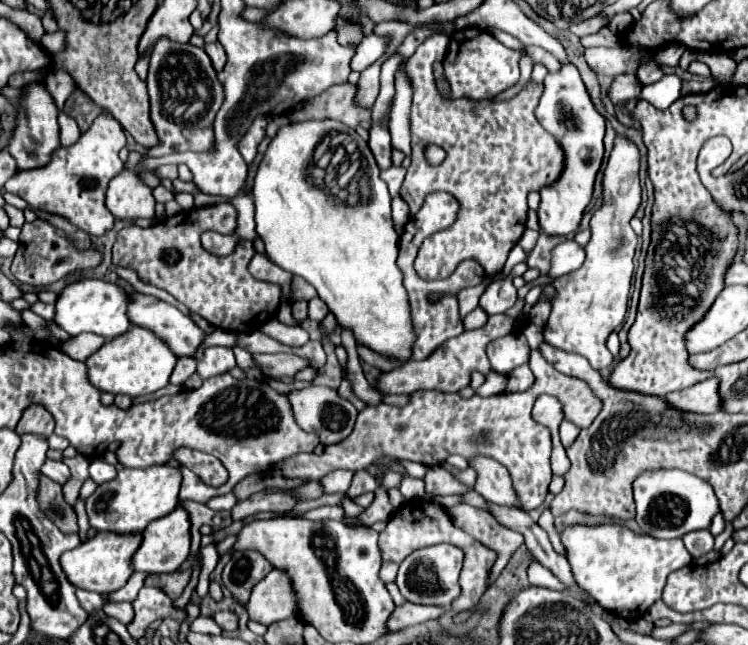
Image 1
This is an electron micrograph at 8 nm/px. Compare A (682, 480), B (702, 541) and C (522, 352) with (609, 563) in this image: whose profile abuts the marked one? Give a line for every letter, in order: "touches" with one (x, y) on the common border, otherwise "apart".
A: touches (657, 538)
B: touches (685, 549)
C: apart

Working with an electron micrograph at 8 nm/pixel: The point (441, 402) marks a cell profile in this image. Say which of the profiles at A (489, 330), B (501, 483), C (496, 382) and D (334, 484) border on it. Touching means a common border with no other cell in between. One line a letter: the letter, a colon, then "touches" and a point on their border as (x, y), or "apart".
A: touches (434, 389)
B: touches (506, 468)
C: touches (490, 395)
D: touches (336, 469)

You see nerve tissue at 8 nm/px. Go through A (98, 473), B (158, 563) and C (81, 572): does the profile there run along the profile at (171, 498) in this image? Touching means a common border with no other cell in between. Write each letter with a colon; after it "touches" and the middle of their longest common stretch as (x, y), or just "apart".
A: touches (112, 479)
B: touches (157, 518)
C: touches (120, 533)

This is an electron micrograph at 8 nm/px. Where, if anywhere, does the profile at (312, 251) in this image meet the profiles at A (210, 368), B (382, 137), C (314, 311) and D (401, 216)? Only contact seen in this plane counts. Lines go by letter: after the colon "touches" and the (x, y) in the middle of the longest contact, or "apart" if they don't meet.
A: apart
B: touches (373, 155)
C: touches (324, 302)
D: touches (391, 213)

